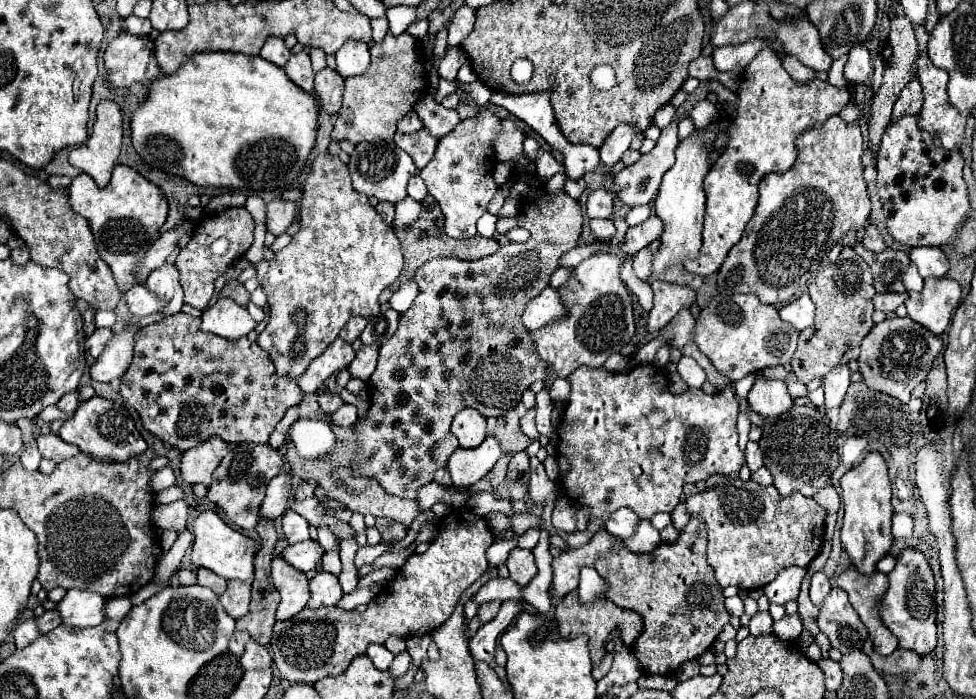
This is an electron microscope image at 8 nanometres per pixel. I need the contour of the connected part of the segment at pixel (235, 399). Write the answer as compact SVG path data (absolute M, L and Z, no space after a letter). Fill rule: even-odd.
M176 313L138 331L132 365L120 379L120 395L138 411L144 429L180 451L188 451L214 435L226 443L266 443L286 411L302 401L300 387L290 379L276 377L270 357L258 343L248 339L230 343L218 335L204 333L200 331L200 319L184 313Z

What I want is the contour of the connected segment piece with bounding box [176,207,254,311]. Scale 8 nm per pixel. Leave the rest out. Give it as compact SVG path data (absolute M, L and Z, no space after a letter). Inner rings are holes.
M232 207L198 221L188 245L180 251L176 259L186 305L192 305L200 311L208 309L208 303L214 297L214 281L224 275L226 269L250 249L252 231L254 219L244 207Z

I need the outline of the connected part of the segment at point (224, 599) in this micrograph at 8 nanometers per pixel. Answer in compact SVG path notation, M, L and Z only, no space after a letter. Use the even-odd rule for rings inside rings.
M228 581L228 589L220 597L220 603L232 619L240 619L248 613L250 587L252 587L252 581Z

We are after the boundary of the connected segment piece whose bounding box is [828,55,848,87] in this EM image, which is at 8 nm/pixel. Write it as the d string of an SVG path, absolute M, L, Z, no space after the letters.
M844 55L844 59L838 59L838 61L834 61L832 63L832 69L828 71L828 81L832 83L832 85L838 85L838 87L846 87L846 79L844 79L844 75L842 75L842 67L844 67L844 63L846 63L846 55Z

